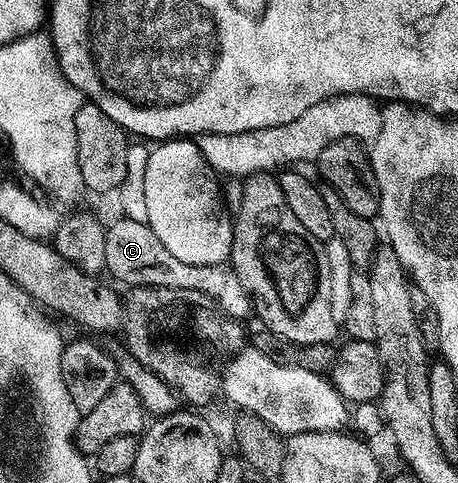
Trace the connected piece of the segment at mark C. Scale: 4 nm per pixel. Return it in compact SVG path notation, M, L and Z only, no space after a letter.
M120 216L119 221L106 226L105 235L105 269L127 287L169 287L185 291L201 291L201 295L209 295L219 306L220 313L232 319L251 317L251 296L241 287L241 279L237 279L235 270L230 264L198 265L197 263L181 263L165 248L165 243L153 235L146 221L134 221Z

